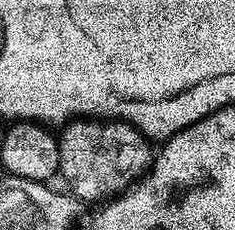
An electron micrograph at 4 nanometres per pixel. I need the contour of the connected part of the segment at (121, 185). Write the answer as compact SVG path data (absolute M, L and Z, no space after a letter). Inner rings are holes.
M75 119L61 126L57 138L61 176L66 176L69 192L82 203L101 202L129 189L150 168L151 142L127 121Z

